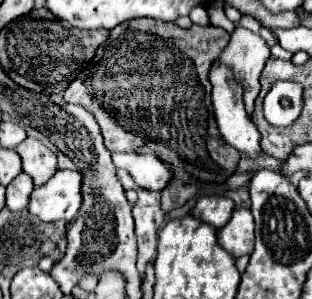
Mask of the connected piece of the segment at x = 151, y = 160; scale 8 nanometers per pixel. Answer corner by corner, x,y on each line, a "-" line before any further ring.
111,153
115,167
131,173
135,183
149,191
161,191
171,179
171,171
155,155

